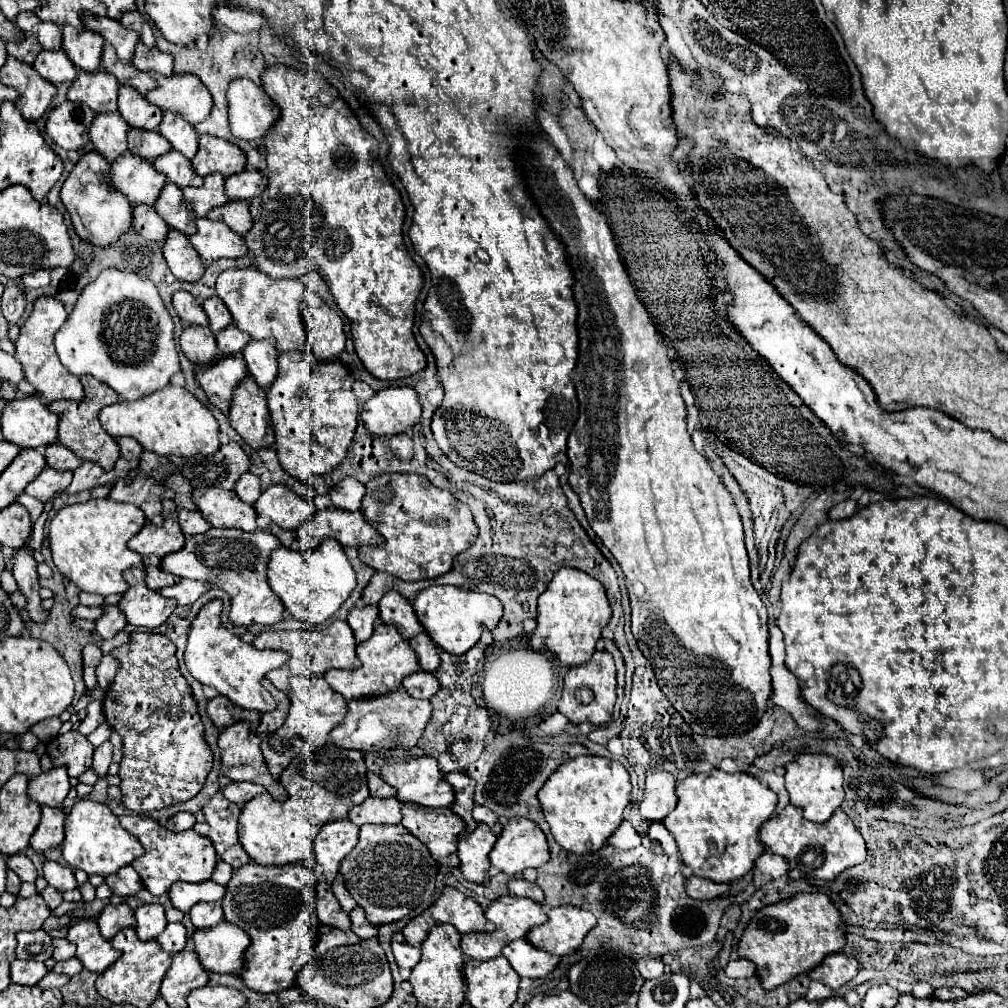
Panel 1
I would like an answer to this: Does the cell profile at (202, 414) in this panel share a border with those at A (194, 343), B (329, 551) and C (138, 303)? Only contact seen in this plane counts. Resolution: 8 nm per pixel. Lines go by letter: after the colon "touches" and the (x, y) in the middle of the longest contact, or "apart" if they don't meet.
A: apart
B: apart
C: touches (145, 395)

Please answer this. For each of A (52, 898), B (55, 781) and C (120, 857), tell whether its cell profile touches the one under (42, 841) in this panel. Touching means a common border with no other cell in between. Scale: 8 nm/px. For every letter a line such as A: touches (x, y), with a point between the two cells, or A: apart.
A: apart
B: touches (51, 806)
C: touches (64, 830)

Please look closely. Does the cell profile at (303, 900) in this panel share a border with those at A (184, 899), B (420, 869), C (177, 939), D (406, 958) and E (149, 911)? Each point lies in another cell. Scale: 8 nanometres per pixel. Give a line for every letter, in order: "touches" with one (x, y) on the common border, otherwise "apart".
A: touches (224, 894)
B: touches (337, 900)
C: apart
D: apart
E: apart

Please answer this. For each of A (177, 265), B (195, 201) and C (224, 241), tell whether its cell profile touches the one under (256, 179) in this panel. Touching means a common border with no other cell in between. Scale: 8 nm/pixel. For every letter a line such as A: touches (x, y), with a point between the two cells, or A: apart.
A: apart
B: touches (224, 189)
C: apart

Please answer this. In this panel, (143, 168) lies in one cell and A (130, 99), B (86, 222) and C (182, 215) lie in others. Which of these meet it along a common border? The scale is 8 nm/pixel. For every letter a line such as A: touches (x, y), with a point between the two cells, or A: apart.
A: apart
B: touches (118, 190)
C: touches (159, 193)

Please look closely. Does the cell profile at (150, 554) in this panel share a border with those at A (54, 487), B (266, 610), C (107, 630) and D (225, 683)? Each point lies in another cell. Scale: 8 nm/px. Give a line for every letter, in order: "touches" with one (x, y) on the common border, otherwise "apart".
A: apart
B: touches (174, 552)
C: apart
D: apart

